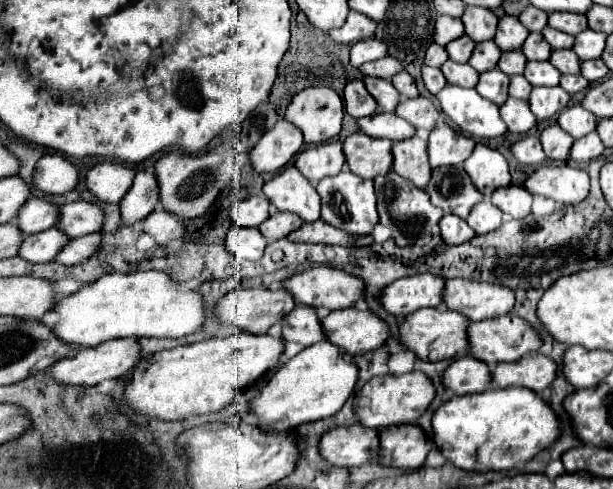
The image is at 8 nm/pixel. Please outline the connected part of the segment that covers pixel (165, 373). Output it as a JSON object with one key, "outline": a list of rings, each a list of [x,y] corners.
{"outline":[[[237,332],[227,338],[209,338],[203,342],[177,346],[143,358],[125,386],[123,398],[135,412],[155,420],[185,420],[195,414],[211,414],[227,408],[233,396],[257,382],[267,370],[279,366],[283,340],[269,334]]]}

